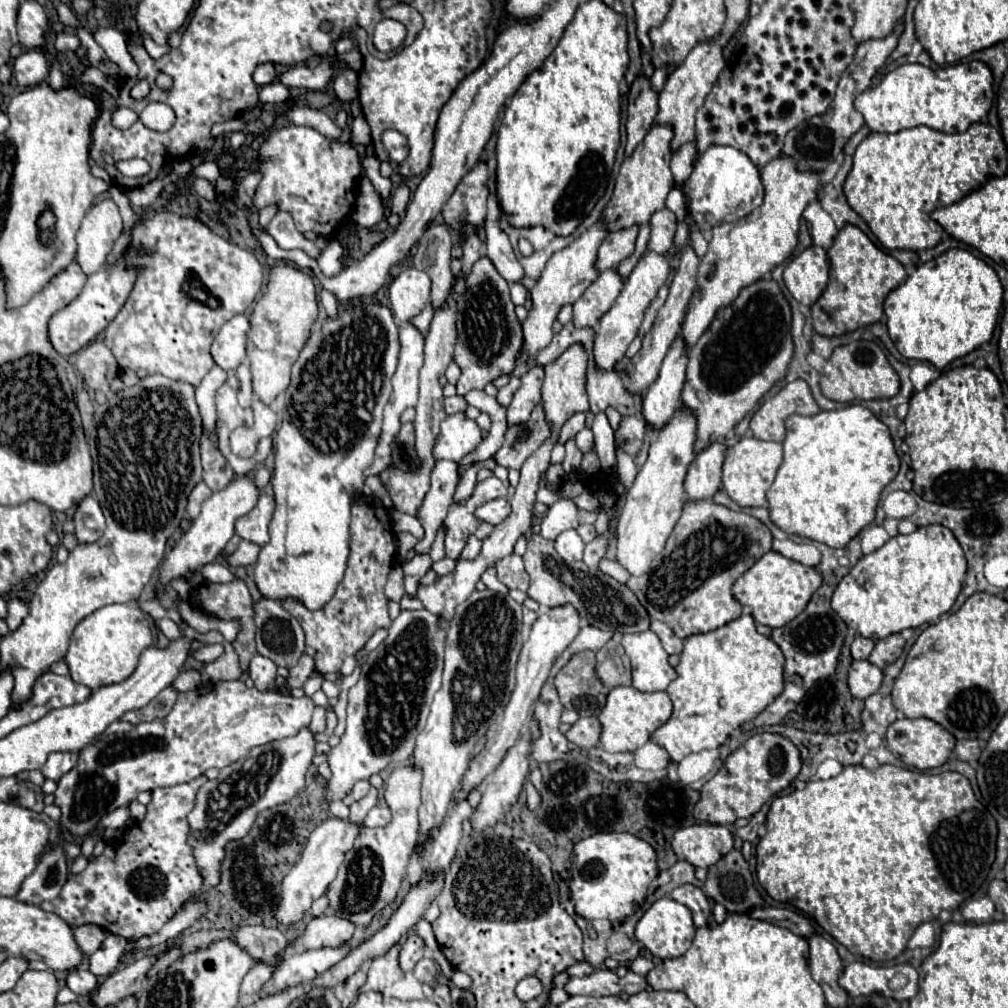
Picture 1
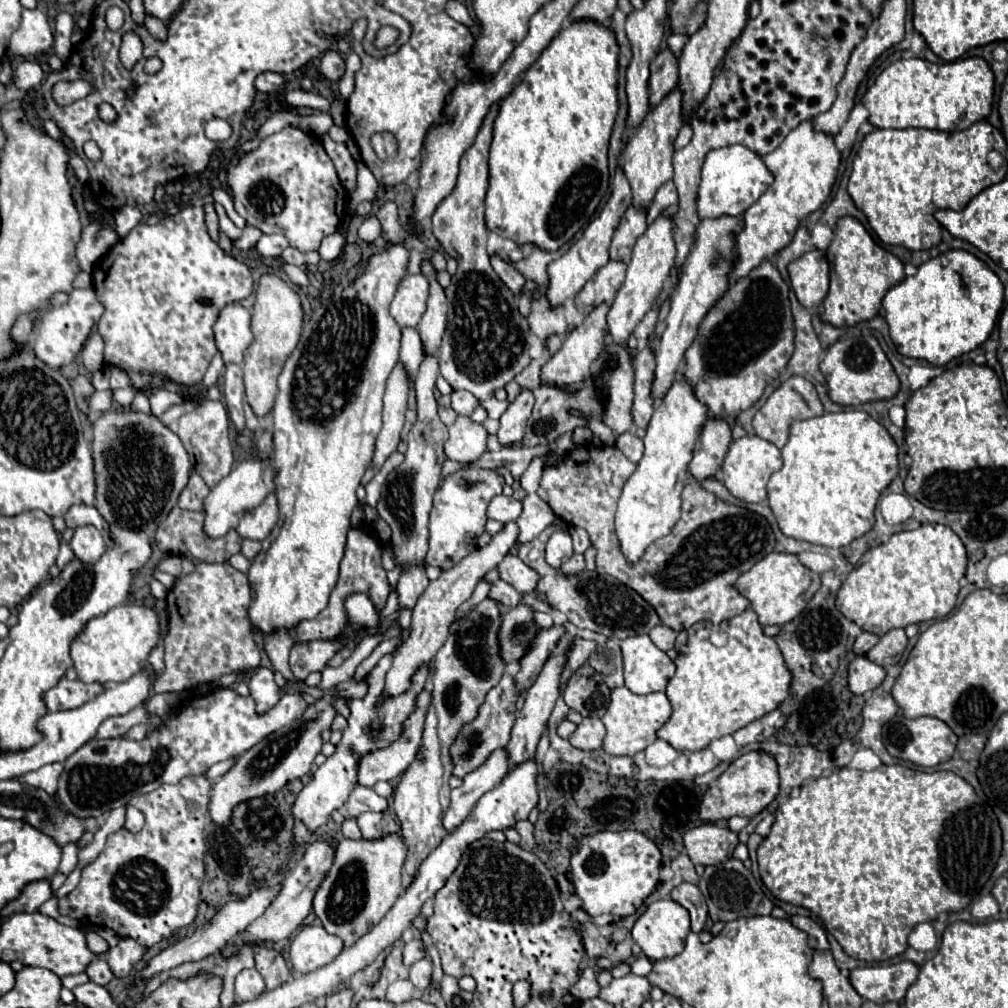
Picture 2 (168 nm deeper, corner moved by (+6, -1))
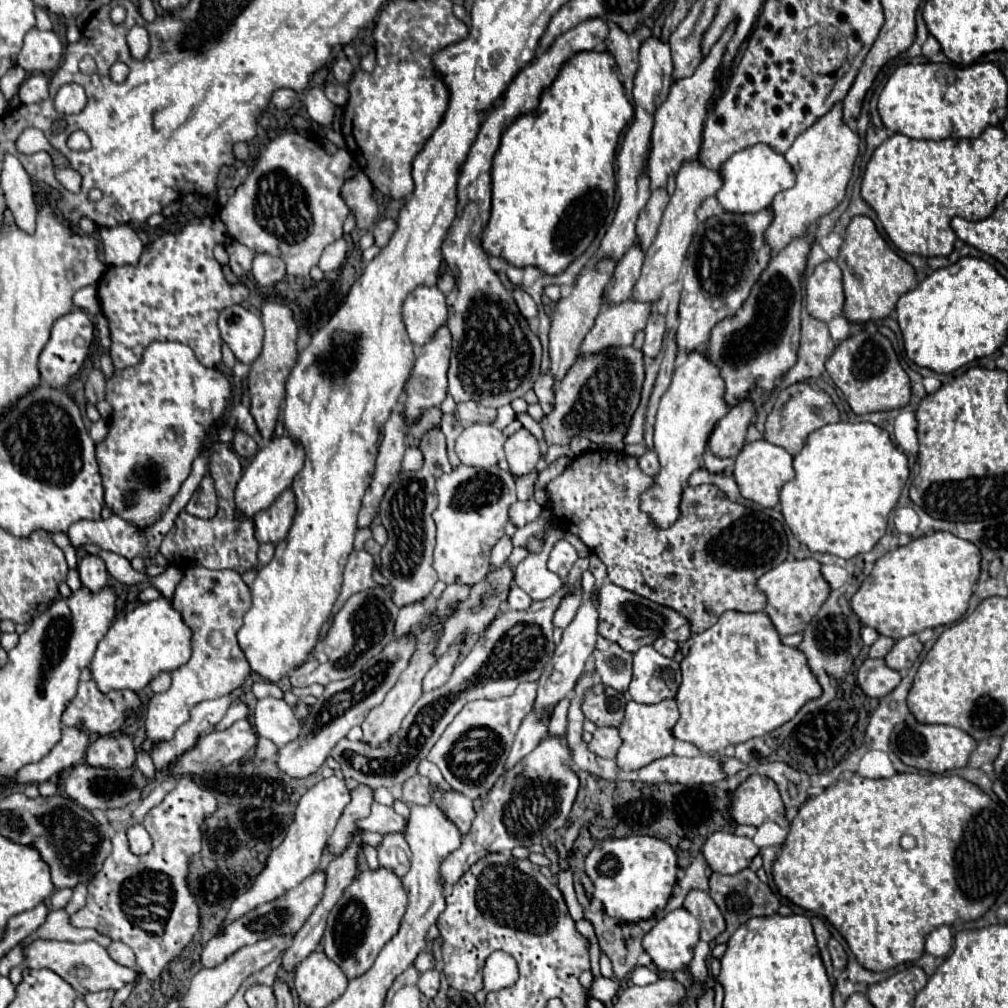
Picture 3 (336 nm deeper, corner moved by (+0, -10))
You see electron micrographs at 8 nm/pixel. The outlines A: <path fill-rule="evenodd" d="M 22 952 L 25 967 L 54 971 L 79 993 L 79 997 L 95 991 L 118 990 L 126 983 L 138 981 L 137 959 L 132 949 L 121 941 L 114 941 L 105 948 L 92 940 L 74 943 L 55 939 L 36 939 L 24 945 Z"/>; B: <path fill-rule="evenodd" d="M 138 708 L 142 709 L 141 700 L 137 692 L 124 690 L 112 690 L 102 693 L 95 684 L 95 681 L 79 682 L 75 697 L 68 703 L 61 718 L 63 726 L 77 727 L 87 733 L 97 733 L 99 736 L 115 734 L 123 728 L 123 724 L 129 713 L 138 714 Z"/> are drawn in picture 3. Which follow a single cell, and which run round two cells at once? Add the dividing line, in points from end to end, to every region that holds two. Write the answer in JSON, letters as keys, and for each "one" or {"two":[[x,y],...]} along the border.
{"A":{"two":[[107,948],[106,952],[114,960],[135,969]]},"B":"one"}

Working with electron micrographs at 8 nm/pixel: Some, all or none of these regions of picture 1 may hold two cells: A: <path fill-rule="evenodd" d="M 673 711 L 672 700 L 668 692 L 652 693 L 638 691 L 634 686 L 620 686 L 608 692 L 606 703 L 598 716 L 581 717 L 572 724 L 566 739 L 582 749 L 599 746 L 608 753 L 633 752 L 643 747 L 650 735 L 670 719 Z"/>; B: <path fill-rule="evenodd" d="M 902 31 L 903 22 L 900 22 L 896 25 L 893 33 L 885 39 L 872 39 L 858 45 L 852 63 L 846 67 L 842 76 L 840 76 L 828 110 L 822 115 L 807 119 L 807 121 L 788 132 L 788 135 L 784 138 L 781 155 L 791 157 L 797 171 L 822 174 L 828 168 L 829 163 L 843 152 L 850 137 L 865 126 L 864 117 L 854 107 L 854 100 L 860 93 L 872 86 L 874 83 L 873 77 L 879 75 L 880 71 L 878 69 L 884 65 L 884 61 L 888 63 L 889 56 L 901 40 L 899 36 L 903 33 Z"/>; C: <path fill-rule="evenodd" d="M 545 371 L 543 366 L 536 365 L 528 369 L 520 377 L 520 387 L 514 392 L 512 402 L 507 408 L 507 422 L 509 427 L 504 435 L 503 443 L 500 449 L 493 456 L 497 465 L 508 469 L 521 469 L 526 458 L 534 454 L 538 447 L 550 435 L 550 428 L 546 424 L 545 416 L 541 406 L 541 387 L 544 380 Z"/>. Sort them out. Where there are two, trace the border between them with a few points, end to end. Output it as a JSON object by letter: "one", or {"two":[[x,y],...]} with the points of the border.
{"A":{"two":[[597,716],[596,718],[601,727],[598,737],[599,745]]},"B":"one","C":{"two":[[540,404],[524,422],[509,425]]}}

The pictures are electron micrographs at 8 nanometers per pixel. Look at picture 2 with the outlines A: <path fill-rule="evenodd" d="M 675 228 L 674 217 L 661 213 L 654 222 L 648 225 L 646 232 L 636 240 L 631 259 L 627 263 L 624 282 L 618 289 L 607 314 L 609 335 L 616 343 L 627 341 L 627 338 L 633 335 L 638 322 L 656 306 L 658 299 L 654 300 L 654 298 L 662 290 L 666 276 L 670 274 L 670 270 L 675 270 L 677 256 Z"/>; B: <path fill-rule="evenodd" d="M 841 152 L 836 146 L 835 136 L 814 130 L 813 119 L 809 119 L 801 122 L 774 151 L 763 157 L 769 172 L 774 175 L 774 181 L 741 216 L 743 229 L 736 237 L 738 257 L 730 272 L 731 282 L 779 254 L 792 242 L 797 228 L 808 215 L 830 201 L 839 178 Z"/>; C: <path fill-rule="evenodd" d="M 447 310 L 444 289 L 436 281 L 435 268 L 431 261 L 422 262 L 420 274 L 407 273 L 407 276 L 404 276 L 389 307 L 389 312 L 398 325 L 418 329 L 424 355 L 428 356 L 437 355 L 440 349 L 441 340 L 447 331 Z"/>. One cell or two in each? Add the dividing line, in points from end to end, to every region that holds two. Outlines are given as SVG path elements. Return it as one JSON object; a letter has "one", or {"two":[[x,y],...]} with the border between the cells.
{"A":"one","B":"one","C":{"two":[[421,272],[427,279],[429,288],[425,310],[417,323],[417,327]]}}

